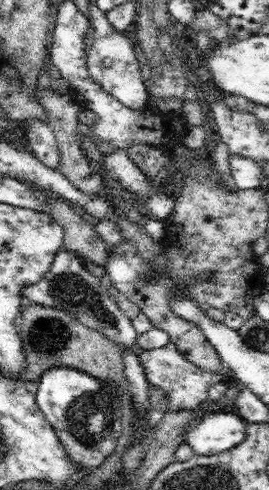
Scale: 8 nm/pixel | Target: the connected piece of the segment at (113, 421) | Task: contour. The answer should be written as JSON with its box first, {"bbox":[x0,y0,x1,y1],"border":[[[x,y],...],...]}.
{"bbox":[37,366,121,473],"border":[[[53,366],[46,370],[37,381],[37,405],[53,426],[70,460],[89,473],[107,461],[121,437],[120,389],[108,381],[95,380],[73,366]]]}

